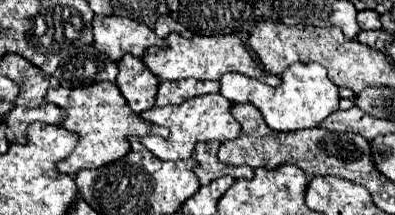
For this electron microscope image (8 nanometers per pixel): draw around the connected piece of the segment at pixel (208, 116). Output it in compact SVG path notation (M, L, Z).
M221 93L215 95L199 95L189 99L181 105L167 105L167 107L151 107L149 111L143 111L139 117L143 117L149 123L165 125L169 127L169 139L161 137L141 137L139 141L145 145L147 151L151 151L161 161L177 161L177 159L189 159L191 151L197 141L229 141L239 137L241 125L235 121L235 117L229 111L231 101L225 101Z

